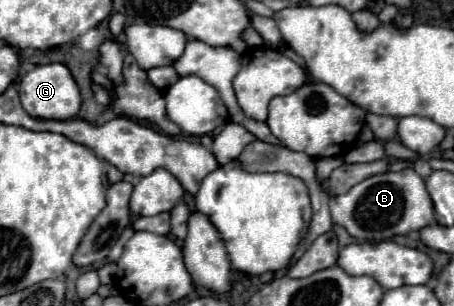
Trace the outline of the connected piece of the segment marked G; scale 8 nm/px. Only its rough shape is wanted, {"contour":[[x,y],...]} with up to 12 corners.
{"contour":[[61,63],[37,65],[19,81],[23,109],[71,119],[79,87]]}

